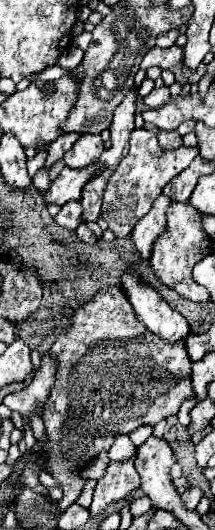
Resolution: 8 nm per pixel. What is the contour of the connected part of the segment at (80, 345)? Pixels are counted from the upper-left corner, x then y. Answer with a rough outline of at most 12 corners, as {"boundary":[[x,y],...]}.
{"boundary":[[103,286],[57,332],[45,470],[65,510],[119,434],[195,396],[183,342]]}

